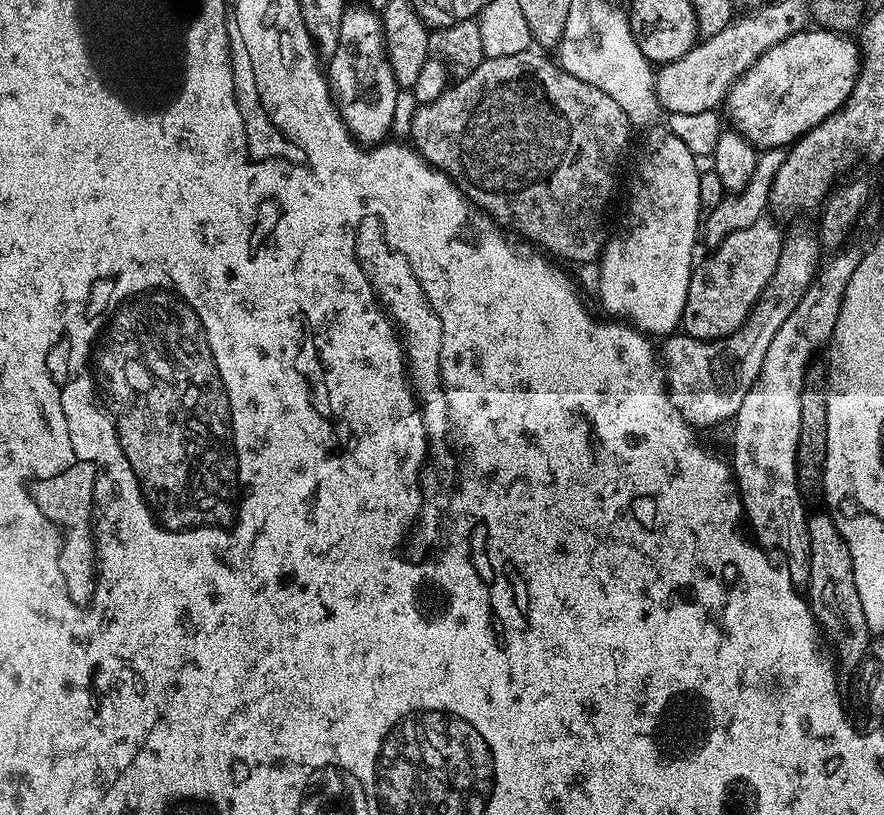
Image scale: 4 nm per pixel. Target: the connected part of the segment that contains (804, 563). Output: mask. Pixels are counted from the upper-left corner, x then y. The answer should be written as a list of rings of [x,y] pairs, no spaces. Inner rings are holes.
[[[845,247],[819,265],[811,286],[802,294],[802,302],[794,306],[790,318],[782,322],[778,334],[766,350],[762,370],[752,389],[742,398],[732,428],[730,467],[744,506],[744,516],[756,531],[755,539],[769,554],[781,556],[782,567],[797,586],[808,583],[810,574],[810,540],[808,517],[804,512],[802,489],[796,479],[796,451],[802,418],[802,386],[816,351],[831,341],[838,320],[838,310],[846,286],[858,270],[861,249]]]

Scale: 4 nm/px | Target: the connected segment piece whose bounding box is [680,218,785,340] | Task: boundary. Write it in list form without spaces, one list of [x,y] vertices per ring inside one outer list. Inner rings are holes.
[[[769,218],[754,226],[734,230],[718,247],[711,249],[704,261],[692,270],[690,290],[680,319],[682,332],[695,340],[717,340],[738,330],[752,313],[762,290],[770,282],[782,254],[785,233]]]

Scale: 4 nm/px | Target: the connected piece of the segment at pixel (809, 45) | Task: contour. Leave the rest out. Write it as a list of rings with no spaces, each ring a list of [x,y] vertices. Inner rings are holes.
[[[816,26],[813,29],[813,32],[795,32],[778,42],[778,46],[770,46],[770,50],[766,50],[762,58],[755,60],[728,91],[726,109],[728,108],[728,116],[732,119],[731,127],[746,137],[757,150],[787,149],[811,128],[818,126],[818,122],[837,112],[846,98],[850,98],[850,90],[854,90],[862,59],[859,43],[847,35],[830,32],[826,28]]]

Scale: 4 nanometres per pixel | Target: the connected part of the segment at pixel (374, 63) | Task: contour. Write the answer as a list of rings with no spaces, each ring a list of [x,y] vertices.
[[[345,7],[338,46],[326,64],[332,98],[353,140],[361,146],[383,144],[389,139],[394,122],[394,106],[401,87],[394,78],[384,44],[384,21],[371,7]]]

